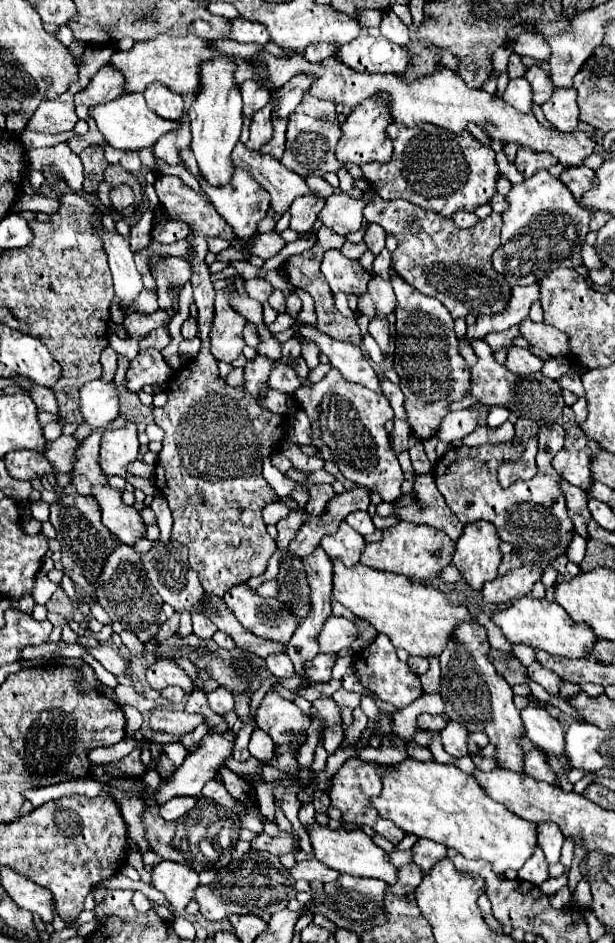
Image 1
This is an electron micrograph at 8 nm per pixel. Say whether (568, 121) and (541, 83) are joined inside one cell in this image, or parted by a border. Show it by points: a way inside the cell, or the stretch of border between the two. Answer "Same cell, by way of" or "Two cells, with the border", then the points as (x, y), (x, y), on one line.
Two cells, with the border (541, 106), (544, 105), (544, 103), (548, 101), (550, 97), (552, 97), (555, 88)

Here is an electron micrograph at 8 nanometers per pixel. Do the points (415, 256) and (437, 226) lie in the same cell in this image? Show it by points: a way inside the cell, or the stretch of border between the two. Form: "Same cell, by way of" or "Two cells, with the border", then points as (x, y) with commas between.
Same cell, by way of (407, 235), (422, 221), (428, 228)

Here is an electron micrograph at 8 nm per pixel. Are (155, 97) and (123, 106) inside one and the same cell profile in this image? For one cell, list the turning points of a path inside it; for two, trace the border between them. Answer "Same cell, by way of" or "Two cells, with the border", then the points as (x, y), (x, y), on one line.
Two cells, with the border (143, 93), (146, 103), (148, 104), (148, 107), (154, 113), (156, 113), (156, 115), (159, 115), (164, 119), (169, 119), (170, 121), (182, 120)

